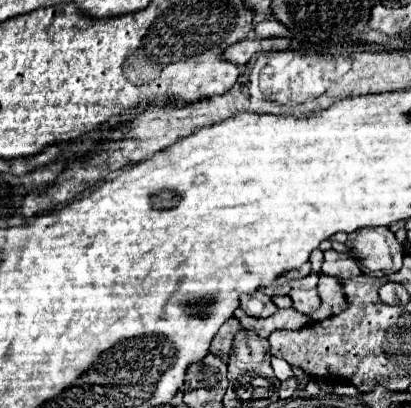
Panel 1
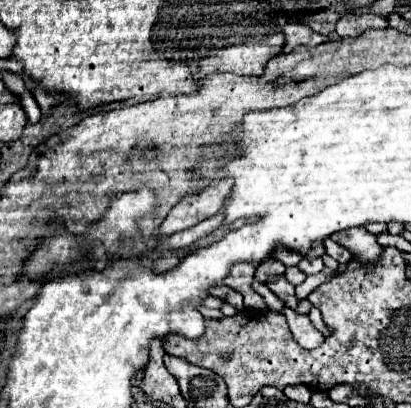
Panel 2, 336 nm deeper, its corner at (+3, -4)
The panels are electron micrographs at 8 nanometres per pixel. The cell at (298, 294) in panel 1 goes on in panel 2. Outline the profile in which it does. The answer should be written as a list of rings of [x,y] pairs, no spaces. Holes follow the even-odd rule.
[[[281,275],[281,277],[271,277],[267,281],[267,287],[291,309],[297,307],[297,297],[295,297],[295,287]]]

